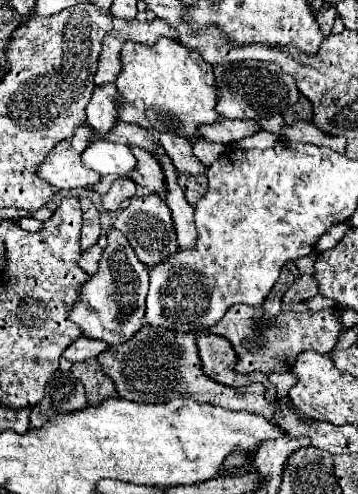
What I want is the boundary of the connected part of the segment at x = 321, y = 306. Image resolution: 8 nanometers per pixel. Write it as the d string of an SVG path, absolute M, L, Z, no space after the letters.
M314 296L314 298L310 298L310 300L306 300L306 306L308 306L308 310L312 310L312 312L318 312L318 310L328 310L328 308L334 308L336 306L336 302L332 302L332 299L324 298L324 296Z

